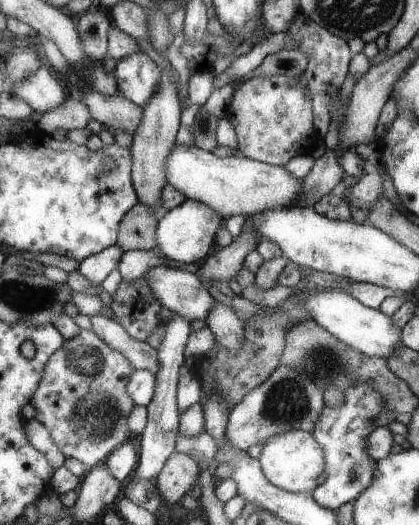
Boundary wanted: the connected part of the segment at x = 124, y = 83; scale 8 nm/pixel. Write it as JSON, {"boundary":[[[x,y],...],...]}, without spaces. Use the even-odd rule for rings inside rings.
{"boundary":[[[132,53],[117,61],[114,77],[118,83],[118,94],[144,109],[146,103],[156,95],[162,70],[148,54]]]}

